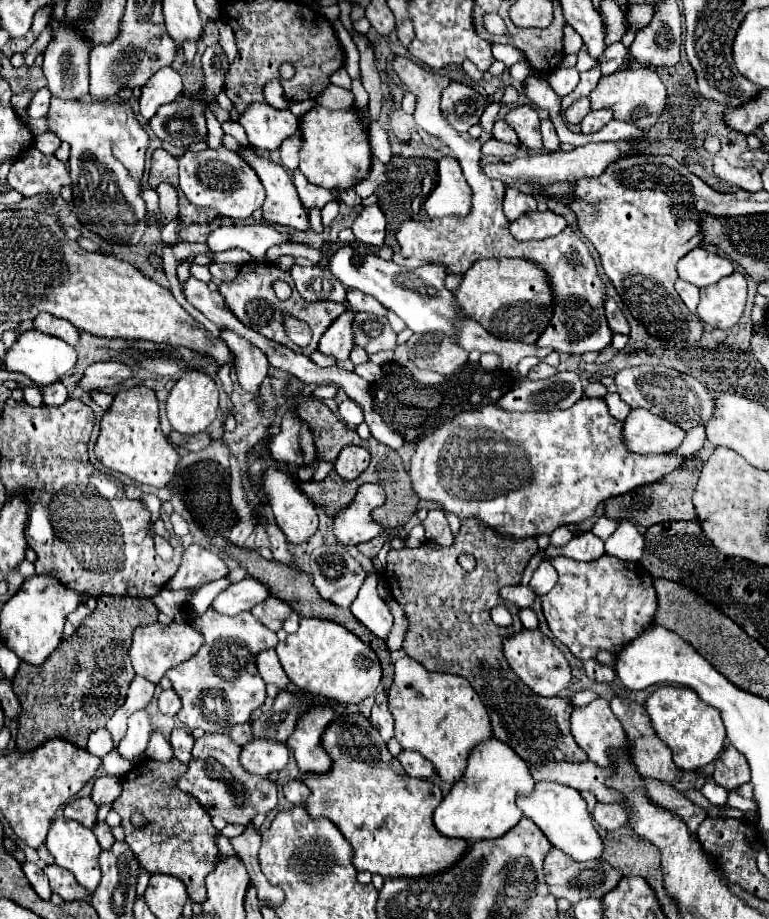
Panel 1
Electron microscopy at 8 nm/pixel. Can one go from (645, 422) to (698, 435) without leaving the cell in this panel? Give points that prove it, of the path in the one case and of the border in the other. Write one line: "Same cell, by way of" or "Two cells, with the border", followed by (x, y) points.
Two cells, with the border (667, 455), (673, 450), (676, 450), (682, 444), (682, 441), (685, 439), (686, 432)

